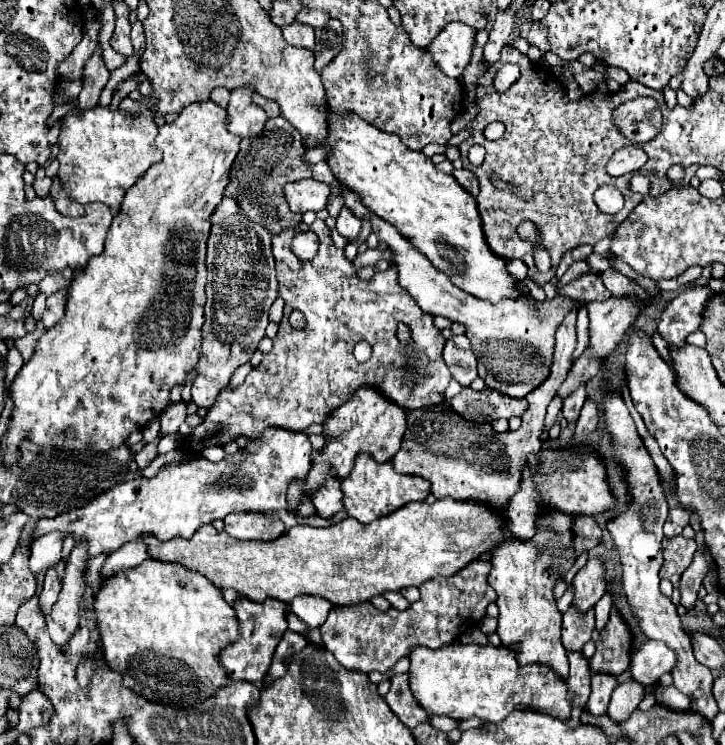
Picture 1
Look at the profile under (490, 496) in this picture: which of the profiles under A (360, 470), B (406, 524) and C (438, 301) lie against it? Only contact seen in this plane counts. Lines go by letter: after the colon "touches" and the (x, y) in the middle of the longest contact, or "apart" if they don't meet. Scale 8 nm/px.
A: touches (412, 474)
B: touches (486, 501)
C: touches (553, 353)

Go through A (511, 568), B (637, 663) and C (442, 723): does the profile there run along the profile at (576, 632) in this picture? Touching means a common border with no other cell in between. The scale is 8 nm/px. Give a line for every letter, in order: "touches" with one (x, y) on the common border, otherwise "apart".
A: touches (561, 634)
B: apart
C: apart

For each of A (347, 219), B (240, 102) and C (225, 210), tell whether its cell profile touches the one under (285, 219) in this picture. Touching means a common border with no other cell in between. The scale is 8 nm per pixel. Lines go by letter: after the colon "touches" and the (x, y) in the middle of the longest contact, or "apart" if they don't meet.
A: apart
B: touches (257, 134)
C: touches (234, 199)

